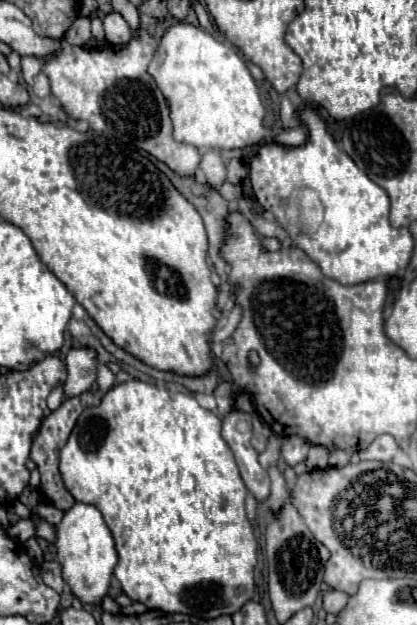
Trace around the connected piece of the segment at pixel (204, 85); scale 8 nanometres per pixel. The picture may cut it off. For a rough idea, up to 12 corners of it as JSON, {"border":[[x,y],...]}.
{"border":[[172,24],[148,74],[176,142],[268,136],[250,70],[200,26]]}

